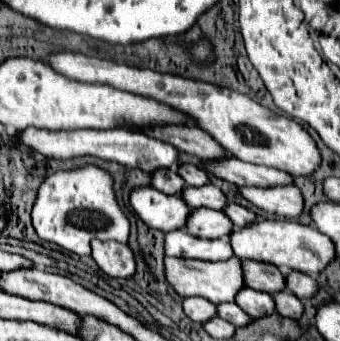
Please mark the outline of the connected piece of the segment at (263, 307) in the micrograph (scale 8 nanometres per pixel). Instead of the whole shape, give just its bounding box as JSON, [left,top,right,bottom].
[235,288,275,318]

